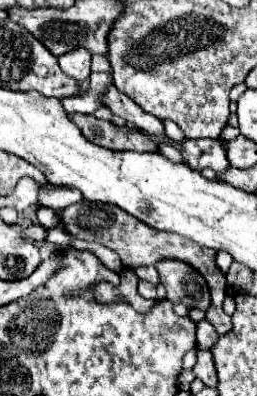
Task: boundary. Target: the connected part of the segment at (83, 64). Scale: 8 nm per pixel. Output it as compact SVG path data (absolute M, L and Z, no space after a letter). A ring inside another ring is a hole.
M78 46L62 56L58 56L60 68L72 76L78 78L80 82L84 82L90 76L90 52L84 46Z

